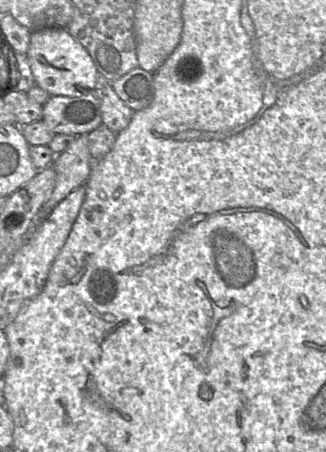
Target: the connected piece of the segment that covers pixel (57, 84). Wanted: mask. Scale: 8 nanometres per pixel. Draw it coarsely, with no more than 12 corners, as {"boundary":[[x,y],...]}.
{"boundary":[[66,28],[31,31],[36,86],[51,96],[95,89],[98,70]]}

